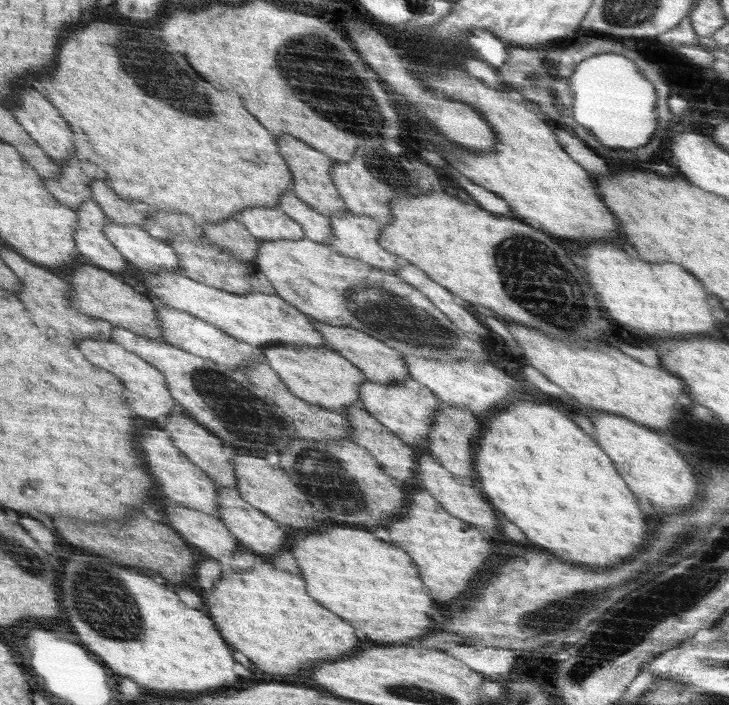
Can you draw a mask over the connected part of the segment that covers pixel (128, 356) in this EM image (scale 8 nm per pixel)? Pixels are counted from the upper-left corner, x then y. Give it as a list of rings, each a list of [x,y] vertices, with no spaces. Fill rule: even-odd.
[[[82,340],[80,348],[84,348],[84,352],[88,352],[88,360],[92,360],[92,364],[96,364],[96,366],[112,372],[114,376],[120,376],[120,380],[124,380],[124,384],[128,386],[128,396],[132,396],[132,412],[136,416],[146,416],[146,412],[144,412],[146,404],[148,404],[148,412],[150,412],[150,408],[152,408],[152,412],[158,410],[154,416],[170,416],[170,414],[184,412],[185,408],[170,396],[164,375],[148,362],[142,360],[142,357],[136,353],[108,340],[106,342]]]

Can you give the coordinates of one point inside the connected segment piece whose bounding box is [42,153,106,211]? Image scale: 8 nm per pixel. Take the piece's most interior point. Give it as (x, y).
(71, 187)

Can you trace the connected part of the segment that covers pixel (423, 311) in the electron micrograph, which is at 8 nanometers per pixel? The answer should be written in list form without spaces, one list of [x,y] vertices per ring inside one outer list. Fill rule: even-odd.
[[[308,238],[298,241],[260,241],[256,266],[266,275],[275,288],[275,295],[282,297],[300,312],[312,319],[332,326],[356,328],[381,340],[390,348],[404,354],[414,354],[430,360],[474,360],[488,362],[490,358],[478,344],[476,337],[458,328],[450,318],[446,317],[424,294],[411,284],[404,282],[394,273],[371,268],[358,260],[348,259],[337,254],[329,246],[317,244]]]

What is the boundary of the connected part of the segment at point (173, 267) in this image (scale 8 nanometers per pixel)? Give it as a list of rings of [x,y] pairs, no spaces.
[[[106,224],[104,232],[109,241],[123,254],[128,262],[139,270],[156,272],[181,272],[176,251],[168,243],[153,238],[142,227],[132,224]]]

